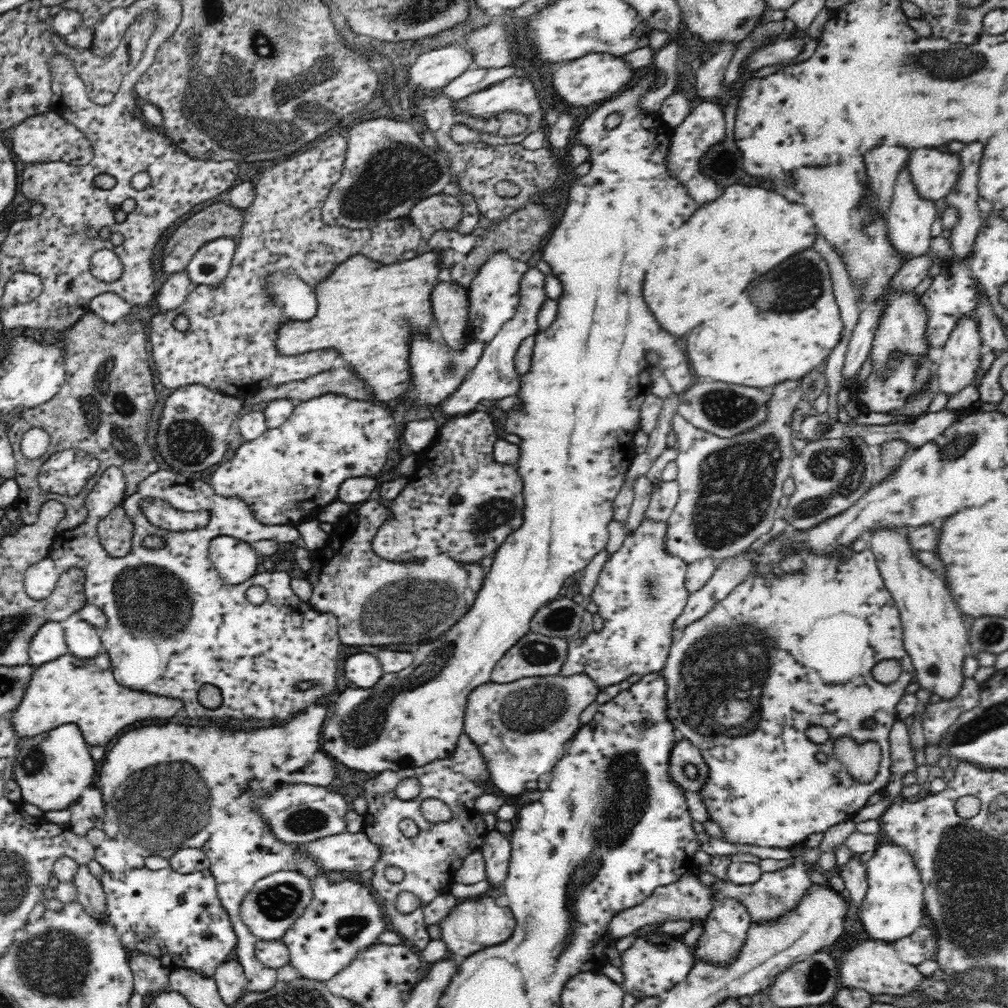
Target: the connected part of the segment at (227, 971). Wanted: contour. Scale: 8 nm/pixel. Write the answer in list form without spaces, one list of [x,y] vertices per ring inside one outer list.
[[[235,957],[229,958],[224,962],[213,977],[216,979],[216,986],[218,987],[218,993],[224,1003],[231,1006],[237,1000],[242,998],[245,990],[245,984],[247,979],[245,976],[245,969],[242,962],[236,960]]]

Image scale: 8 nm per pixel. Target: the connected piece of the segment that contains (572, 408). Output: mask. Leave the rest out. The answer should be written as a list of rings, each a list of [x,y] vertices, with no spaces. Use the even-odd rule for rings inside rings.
[[[654,72],[644,74],[630,89],[612,99],[601,102],[601,105],[585,118],[572,139],[571,145],[584,144],[584,146],[588,147],[590,151],[588,159],[592,161],[592,168],[590,168],[588,174],[574,180],[569,189],[568,204],[564,214],[558,220],[558,226],[550,234],[550,240],[548,240],[540,254],[540,258],[549,264],[552,274],[562,284],[562,294],[557,299],[558,316],[556,316],[554,324],[548,330],[542,330],[536,334],[532,370],[528,374],[522,375],[522,390],[516,394],[518,397],[522,397],[524,410],[522,412],[512,410],[505,412],[507,417],[504,431],[508,434],[517,435],[522,439],[522,443],[519,445],[520,458],[515,466],[518,467],[520,474],[523,475],[525,483],[526,508],[524,508],[524,524],[520,530],[512,533],[507,538],[507,541],[496,550],[493,555],[492,567],[488,572],[488,578],[484,578],[483,588],[479,592],[479,597],[476,598],[472,608],[468,610],[462,620],[456,622],[447,633],[441,634],[432,641],[420,644],[418,649],[412,653],[414,655],[413,661],[400,672],[384,672],[372,686],[366,688],[354,688],[353,686],[353,688],[346,688],[338,698],[333,697],[334,702],[331,703],[330,715],[324,720],[321,746],[324,751],[327,751],[338,762],[342,762],[344,766],[358,768],[358,770],[364,770],[364,772],[372,772],[370,775],[373,775],[384,771],[396,772],[402,769],[422,768],[422,766],[426,766],[432,761],[439,761],[452,756],[459,736],[464,731],[466,705],[472,690],[478,685],[490,681],[496,663],[520,638],[530,632],[532,618],[535,617],[538,610],[553,601],[554,598],[558,598],[558,594],[564,588],[566,580],[575,572],[584,570],[592,558],[597,556],[601,550],[604,550],[606,544],[608,544],[608,524],[615,518],[616,498],[624,484],[623,480],[628,467],[636,456],[632,446],[633,436],[634,432],[636,432],[636,426],[640,422],[640,406],[644,402],[644,396],[649,392],[651,384],[651,365],[647,363],[645,358],[646,352],[653,350],[658,354],[658,365],[674,391],[682,393],[694,384],[695,372],[692,370],[692,366],[688,364],[688,355],[682,348],[678,348],[676,338],[672,334],[668,334],[668,330],[664,329],[660,321],[656,320],[656,315],[652,314],[652,309],[648,307],[642,290],[644,288],[644,278],[650,277],[652,266],[656,266],[656,258],[660,258],[660,254],[666,252],[666,248],[670,246],[676,230],[680,230],[680,226],[688,222],[692,218],[692,214],[701,206],[693,198],[690,198],[682,183],[678,182],[665,167],[667,150],[670,146],[674,128],[660,114],[642,114],[642,111],[640,111],[640,98],[642,94],[650,91],[650,87],[655,80]],[[610,114],[619,114],[621,117],[620,124],[614,129],[607,129],[604,125],[604,120]]]

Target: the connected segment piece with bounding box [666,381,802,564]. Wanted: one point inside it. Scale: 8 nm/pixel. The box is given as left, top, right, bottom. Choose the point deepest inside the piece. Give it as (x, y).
(731, 488)

